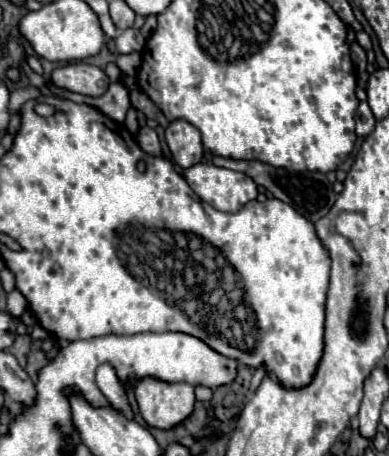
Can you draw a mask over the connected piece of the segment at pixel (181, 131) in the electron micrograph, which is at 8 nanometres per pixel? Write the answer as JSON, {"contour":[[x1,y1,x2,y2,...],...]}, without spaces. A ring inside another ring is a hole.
{"contour":[[173,121,165,131,167,145,171,149,173,161,181,169,189,169,203,159,201,133,187,121]]}

